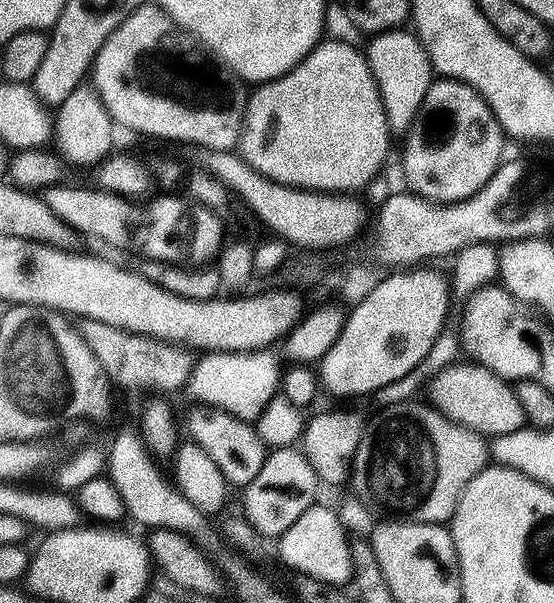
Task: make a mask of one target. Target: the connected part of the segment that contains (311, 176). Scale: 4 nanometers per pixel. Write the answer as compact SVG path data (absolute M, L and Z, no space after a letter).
M331 38L321 39L320 43L312 49L312 53L303 62L277 80L270 80L251 89L248 97L248 105L244 111L244 125L240 131L240 142L238 151L244 161L254 170L258 170L266 178L270 178L279 184L290 184L298 188L308 188L312 192L339 192L341 194L359 193L359 188L367 189L372 181L381 175L380 167L388 156L388 109L384 107L384 98L376 85L376 79L372 77L372 67L368 65L365 53L357 45L338 42Z

